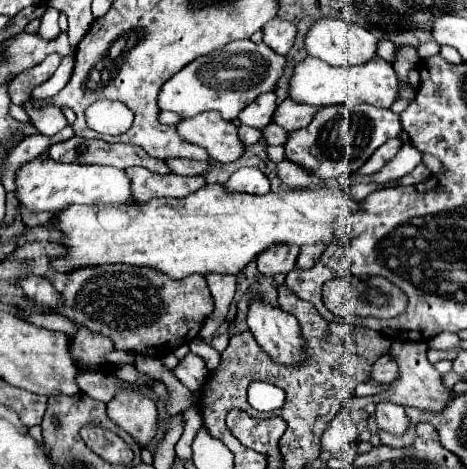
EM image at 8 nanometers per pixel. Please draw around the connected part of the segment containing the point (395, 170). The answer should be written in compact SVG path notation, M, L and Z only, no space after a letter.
M403 144L403 148L397 152L397 156L377 174L373 176L357 176L357 182L389 182L389 180L399 180L405 174L409 174L419 162L423 154L413 146L413 144Z

